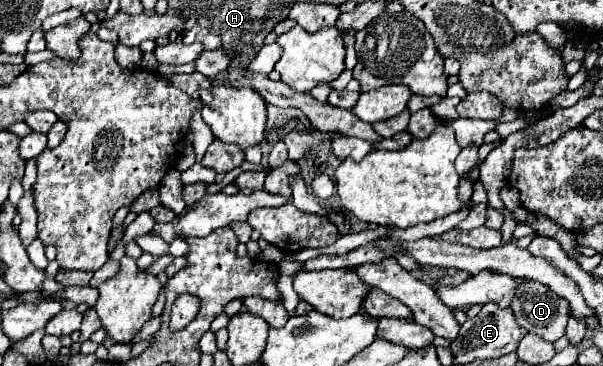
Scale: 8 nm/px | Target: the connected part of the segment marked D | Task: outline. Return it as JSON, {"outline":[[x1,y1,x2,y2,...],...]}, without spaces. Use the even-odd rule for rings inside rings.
{"outline":[[524,281,510,307,520,327,524,327,528,333,540,335,548,343,554,343,566,333,570,305,542,283]]}

